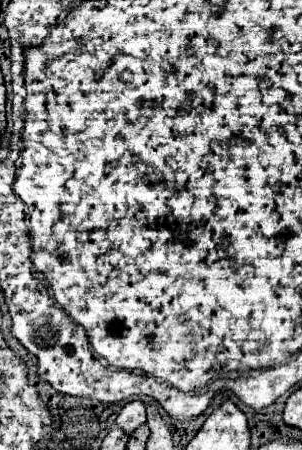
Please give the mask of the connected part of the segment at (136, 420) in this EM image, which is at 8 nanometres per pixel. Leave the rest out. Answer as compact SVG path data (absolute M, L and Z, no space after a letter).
M139 400L125 404L117 416L117 426L125 434L133 434L141 424L145 424L145 404Z

